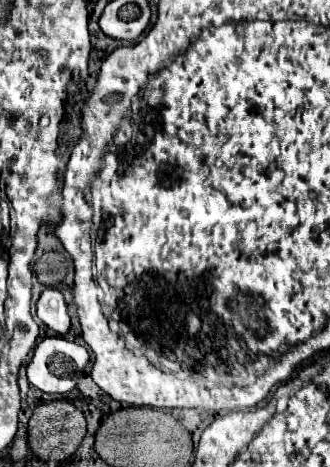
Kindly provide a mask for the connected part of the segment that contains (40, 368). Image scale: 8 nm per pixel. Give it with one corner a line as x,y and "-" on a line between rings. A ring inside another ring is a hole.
60,335
46,337
36,345
34,357
28,363
28,381
44,393
68,393
76,387
76,383
82,377
88,361
90,361
90,355
86,351
86,347
82,347
74,341
68,341

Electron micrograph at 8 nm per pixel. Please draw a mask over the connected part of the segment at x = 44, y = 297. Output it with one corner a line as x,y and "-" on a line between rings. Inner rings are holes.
50,287
44,289
36,307
38,307
38,317
56,333
64,335
70,329
68,305
58,289
50,289

